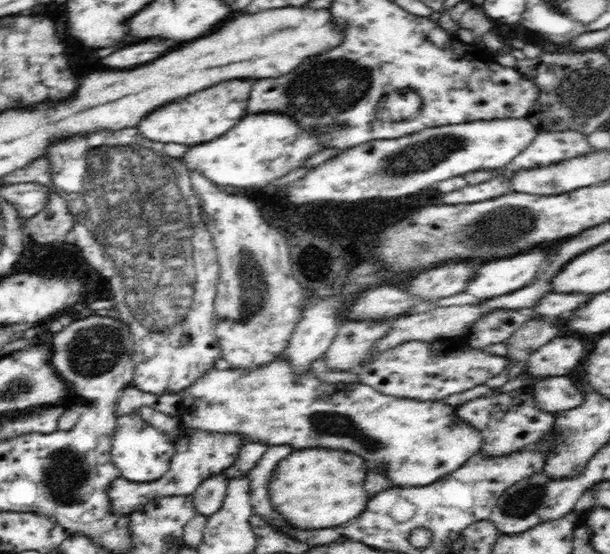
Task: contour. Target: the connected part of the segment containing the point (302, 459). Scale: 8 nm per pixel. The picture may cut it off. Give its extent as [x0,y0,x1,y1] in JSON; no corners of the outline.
[269,448,370,530]

